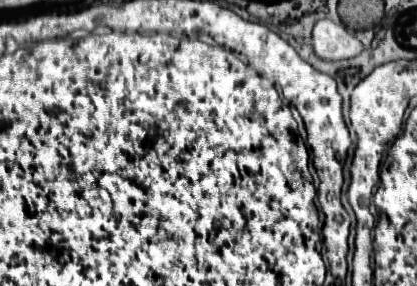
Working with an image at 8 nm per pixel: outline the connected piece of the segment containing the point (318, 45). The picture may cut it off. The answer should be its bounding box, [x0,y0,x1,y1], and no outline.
[313,20,363,60]

